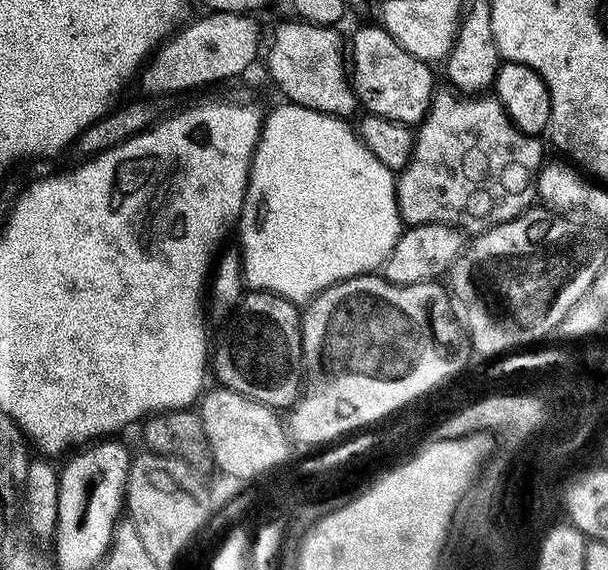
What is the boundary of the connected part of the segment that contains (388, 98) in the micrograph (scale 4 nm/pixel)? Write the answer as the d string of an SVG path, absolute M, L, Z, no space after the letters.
M379 24L364 25L350 39L350 82L356 100L367 112L401 121L409 127L420 124L432 102L433 66L410 55Z

